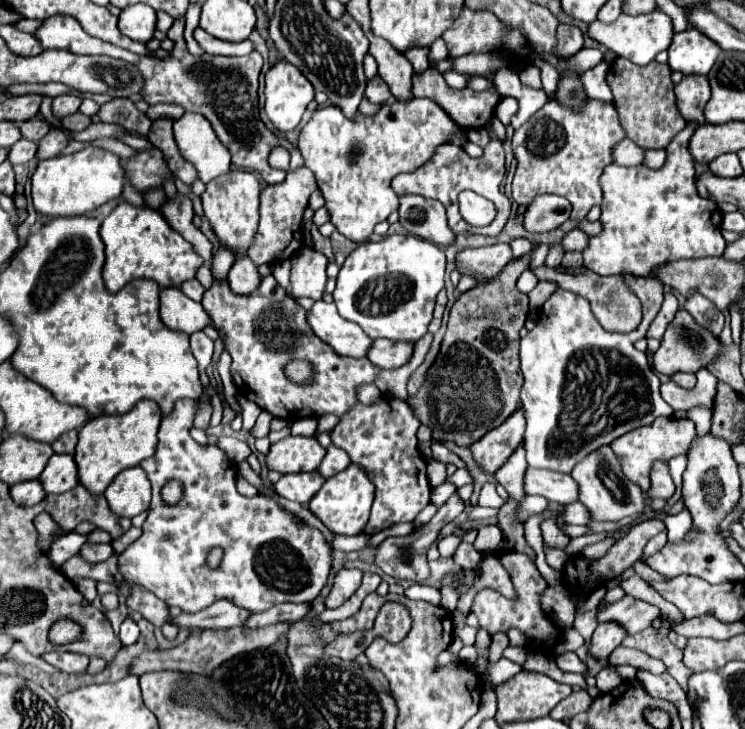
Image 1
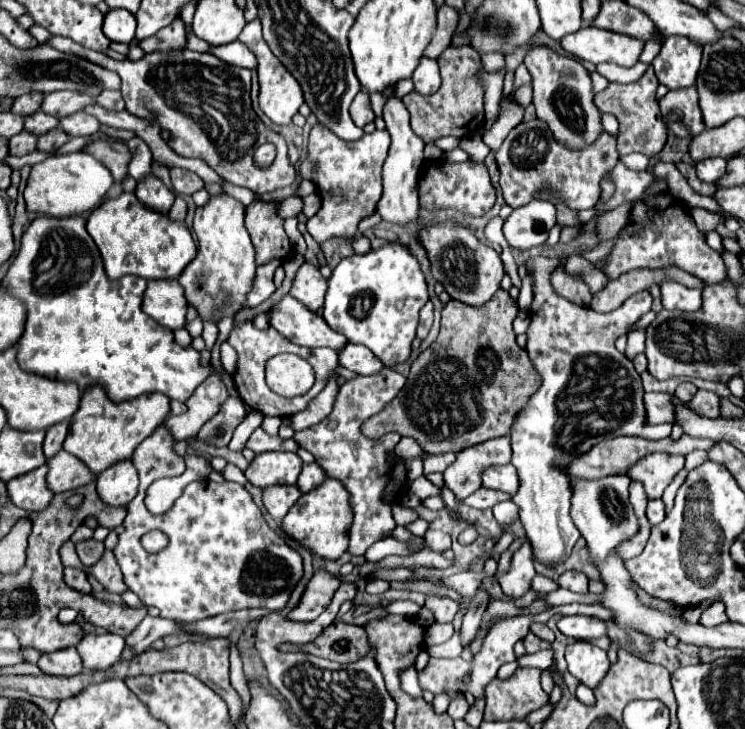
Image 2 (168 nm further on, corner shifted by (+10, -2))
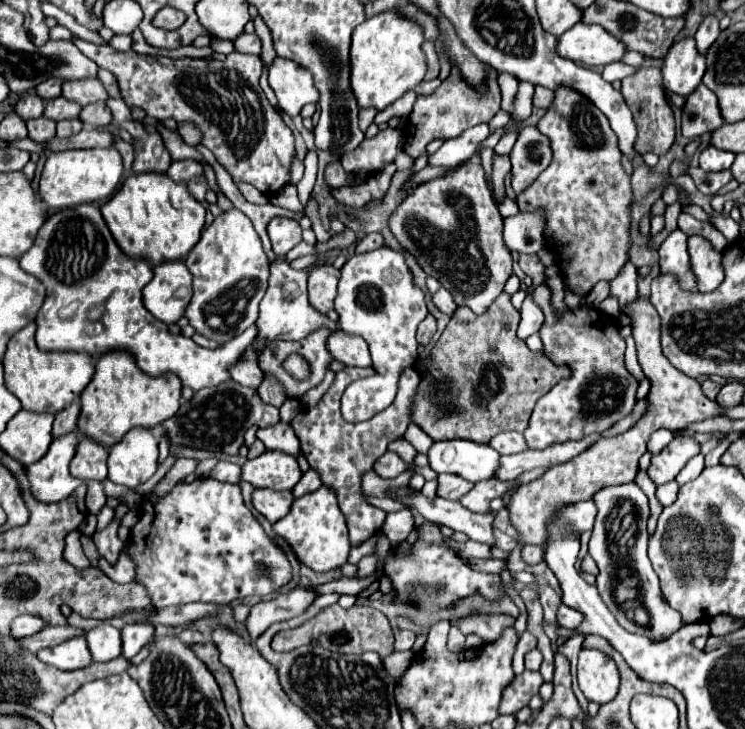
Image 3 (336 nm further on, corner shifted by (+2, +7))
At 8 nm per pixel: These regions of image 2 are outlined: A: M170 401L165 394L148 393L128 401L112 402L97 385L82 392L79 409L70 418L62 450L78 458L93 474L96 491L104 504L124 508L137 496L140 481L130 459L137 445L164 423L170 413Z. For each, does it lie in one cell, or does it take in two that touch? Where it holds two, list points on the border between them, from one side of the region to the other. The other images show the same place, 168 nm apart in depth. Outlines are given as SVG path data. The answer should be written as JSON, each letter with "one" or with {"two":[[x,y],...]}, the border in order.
{"A":{"two":[[129,461],[125,460],[122,463],[113,464],[95,478]]}}

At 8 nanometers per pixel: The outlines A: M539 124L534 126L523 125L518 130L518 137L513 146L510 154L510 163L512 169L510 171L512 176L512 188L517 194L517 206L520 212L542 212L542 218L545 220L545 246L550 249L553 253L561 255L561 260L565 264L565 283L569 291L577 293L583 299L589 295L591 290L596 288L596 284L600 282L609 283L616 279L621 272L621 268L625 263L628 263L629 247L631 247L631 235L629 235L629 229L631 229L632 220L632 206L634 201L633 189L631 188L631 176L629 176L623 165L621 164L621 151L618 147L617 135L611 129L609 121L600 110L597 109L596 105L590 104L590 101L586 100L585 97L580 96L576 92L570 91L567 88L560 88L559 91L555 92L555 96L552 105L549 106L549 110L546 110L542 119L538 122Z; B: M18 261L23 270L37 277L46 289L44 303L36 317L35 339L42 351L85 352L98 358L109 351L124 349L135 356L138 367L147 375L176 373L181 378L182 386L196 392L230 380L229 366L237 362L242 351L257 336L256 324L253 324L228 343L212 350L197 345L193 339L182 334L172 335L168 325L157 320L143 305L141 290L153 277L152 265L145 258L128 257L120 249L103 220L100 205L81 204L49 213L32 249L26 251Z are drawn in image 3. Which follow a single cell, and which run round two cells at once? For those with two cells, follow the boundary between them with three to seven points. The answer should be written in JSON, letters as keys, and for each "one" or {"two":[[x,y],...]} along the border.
{"A":{"two":[[536,126],[548,138],[551,158],[548,165],[534,180],[517,194]]},"B":"one"}

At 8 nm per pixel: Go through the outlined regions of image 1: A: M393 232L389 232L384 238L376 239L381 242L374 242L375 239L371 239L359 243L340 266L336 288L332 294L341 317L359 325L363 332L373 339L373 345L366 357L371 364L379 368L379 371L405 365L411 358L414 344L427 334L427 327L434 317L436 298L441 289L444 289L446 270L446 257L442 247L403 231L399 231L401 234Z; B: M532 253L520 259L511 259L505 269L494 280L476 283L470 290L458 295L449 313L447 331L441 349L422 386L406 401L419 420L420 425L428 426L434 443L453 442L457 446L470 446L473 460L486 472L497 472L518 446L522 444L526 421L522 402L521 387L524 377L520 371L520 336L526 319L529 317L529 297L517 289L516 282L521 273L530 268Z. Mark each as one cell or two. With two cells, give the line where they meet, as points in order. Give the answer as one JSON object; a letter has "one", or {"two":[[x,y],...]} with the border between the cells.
{"A":{"two":[[373,341],[378,337],[385,337],[394,341],[409,341],[413,345]]},"B":{"two":[[522,407],[495,427],[469,445]]}}

